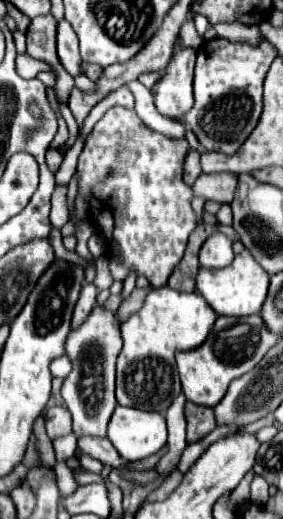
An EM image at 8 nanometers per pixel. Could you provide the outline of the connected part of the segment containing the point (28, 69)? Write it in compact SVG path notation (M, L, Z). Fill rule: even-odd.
M17 55L17 73L25 79L33 79L39 71L49 71L49 65L45 65L43 61L37 61L29 55Z

